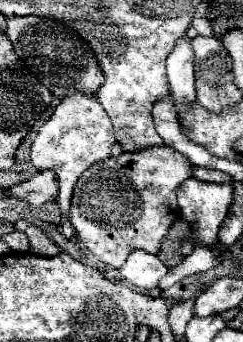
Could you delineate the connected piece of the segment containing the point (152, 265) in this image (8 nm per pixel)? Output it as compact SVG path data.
M134 251L132 255L128 255L126 263L118 271L128 283L140 289L154 289L158 287L158 281L166 275L168 269L164 267L164 263L160 263L156 255Z

